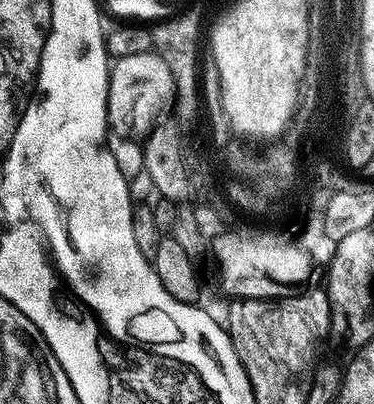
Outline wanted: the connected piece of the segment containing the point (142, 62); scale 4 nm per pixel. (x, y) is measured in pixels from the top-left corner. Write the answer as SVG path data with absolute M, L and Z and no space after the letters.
M148 53L115 59L109 71L107 84L107 121L112 128L127 135L146 136L159 122L159 114L172 106L175 82L169 73L169 65L160 55Z

